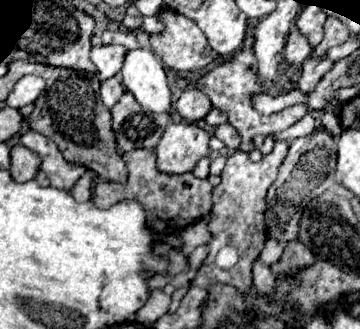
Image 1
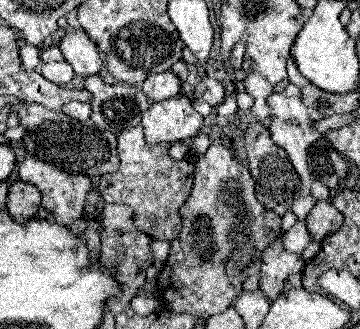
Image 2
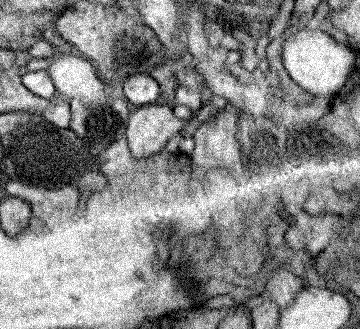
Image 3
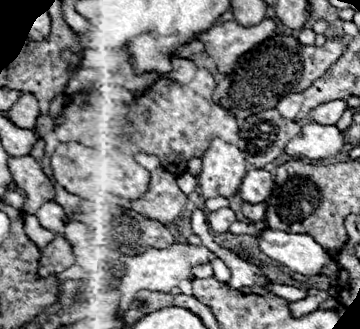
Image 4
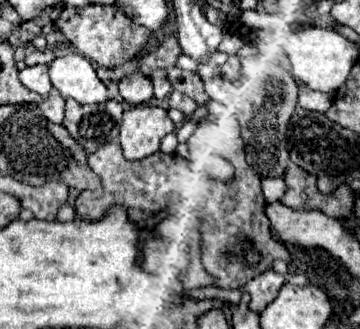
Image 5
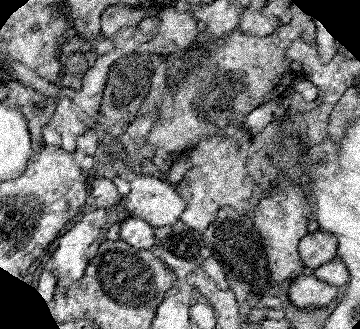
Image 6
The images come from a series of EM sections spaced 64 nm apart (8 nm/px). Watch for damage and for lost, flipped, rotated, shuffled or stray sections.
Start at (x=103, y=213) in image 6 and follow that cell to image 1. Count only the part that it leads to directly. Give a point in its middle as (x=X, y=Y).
(x=226, y=26)

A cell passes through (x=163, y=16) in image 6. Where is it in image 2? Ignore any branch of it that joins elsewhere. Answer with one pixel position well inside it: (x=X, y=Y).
(x=277, y=264)

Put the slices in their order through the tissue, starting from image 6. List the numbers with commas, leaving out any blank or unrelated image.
6, 2, 4, 3, 5, 1

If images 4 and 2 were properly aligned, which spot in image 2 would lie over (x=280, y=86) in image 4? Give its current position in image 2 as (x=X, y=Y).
(x=65, y=126)

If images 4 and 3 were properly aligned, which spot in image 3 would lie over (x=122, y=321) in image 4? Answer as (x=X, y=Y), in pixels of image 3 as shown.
(x=332, y=102)

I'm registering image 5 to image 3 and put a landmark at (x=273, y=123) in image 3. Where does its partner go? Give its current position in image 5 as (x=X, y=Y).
(x=273, y=114)

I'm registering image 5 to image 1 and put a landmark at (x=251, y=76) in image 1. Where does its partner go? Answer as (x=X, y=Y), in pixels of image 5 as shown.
(x=179, y=40)

